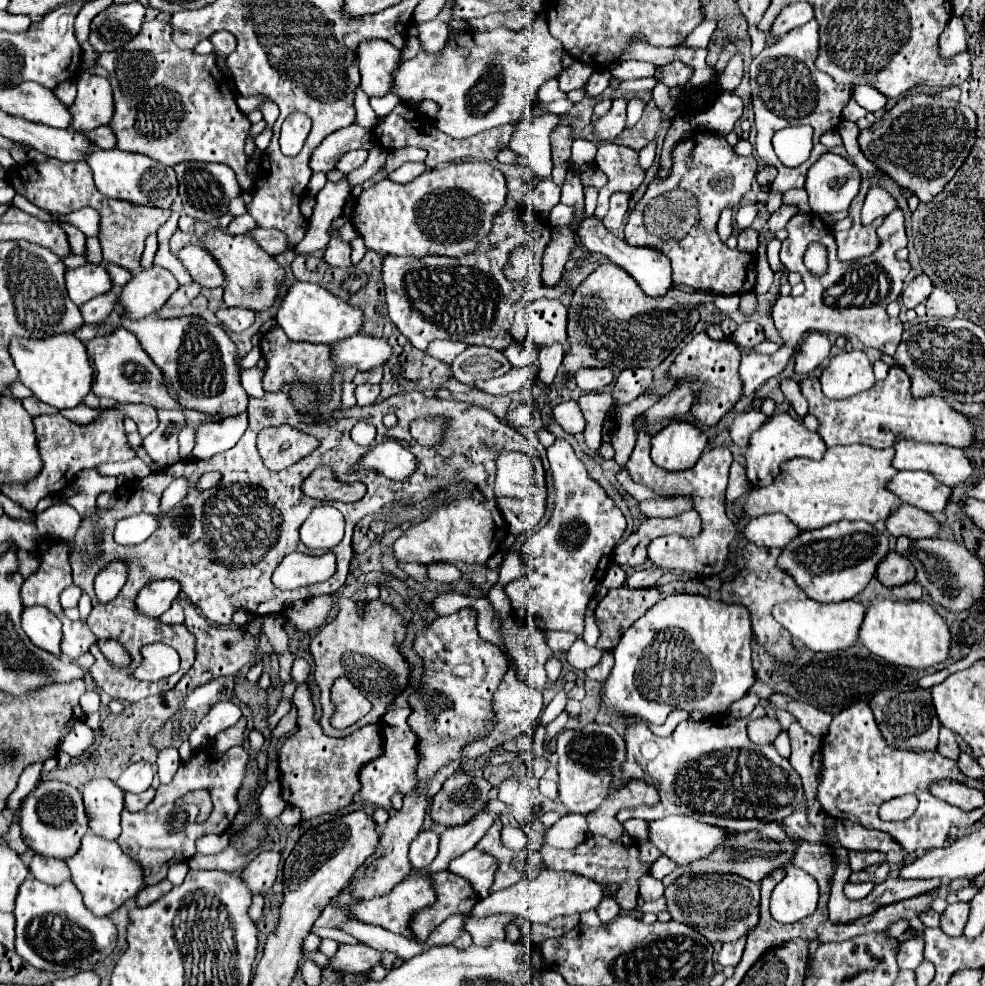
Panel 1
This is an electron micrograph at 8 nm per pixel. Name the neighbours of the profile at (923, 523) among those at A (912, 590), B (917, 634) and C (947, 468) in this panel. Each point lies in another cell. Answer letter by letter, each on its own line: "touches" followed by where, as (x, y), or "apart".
A: apart
B: apart
C: apart

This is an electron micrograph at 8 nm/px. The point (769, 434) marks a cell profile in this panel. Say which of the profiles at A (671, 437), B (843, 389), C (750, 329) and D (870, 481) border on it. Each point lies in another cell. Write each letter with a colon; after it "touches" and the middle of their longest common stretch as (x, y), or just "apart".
A: apart
B: apart
C: apart
D: touches (786, 462)

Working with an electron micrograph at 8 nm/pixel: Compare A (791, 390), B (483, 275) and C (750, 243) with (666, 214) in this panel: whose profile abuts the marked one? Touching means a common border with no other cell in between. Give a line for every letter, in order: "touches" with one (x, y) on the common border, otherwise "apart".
A: apart
B: apart
C: touches (746, 251)

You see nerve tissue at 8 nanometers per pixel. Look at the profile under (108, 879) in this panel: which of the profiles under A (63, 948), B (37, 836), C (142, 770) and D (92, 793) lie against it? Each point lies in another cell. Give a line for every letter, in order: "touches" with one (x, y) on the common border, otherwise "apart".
A: touches (84, 903)
B: touches (79, 847)
C: apart
D: touches (102, 836)

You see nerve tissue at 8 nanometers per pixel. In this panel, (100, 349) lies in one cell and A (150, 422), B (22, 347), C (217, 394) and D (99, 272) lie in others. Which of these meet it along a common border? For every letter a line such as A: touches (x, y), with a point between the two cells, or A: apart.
A: touches (135, 403)
B: touches (91, 366)
C: touches (154, 363)
D: apart

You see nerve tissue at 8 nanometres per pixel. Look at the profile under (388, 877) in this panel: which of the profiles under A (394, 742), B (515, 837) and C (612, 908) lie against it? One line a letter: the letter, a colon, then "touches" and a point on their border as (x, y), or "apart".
A: touches (412, 793)
B: apart
C: apart

